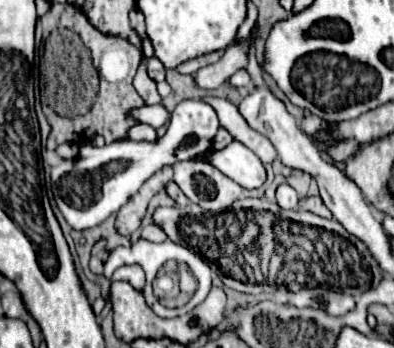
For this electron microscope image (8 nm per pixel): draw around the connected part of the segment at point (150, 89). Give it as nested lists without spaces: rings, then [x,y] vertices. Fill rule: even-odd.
[[[145,61],[141,63],[141,67],[139,67],[139,71],[137,71],[135,79],[133,79],[133,87],[135,87],[135,91],[143,97],[145,105],[157,105],[157,103],[161,103],[161,95],[157,93],[155,81],[151,81],[151,79],[147,77]]]

